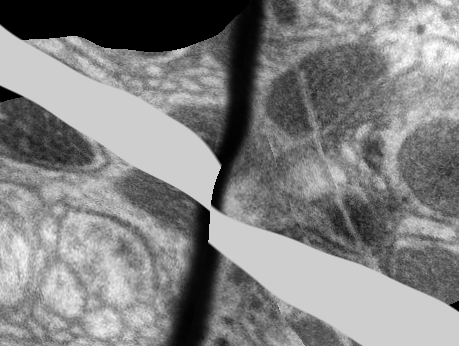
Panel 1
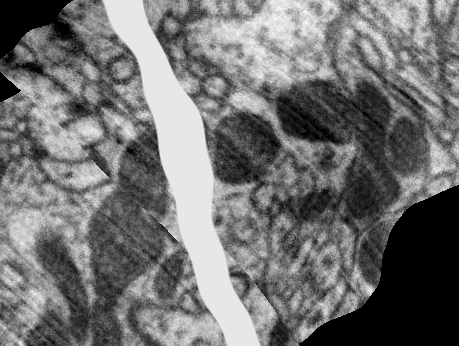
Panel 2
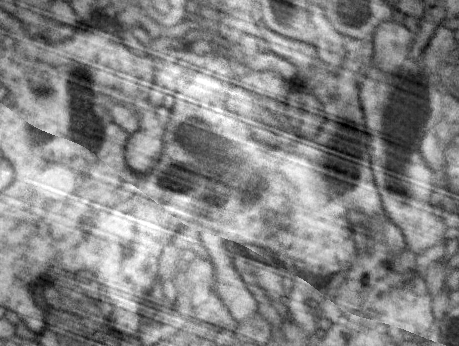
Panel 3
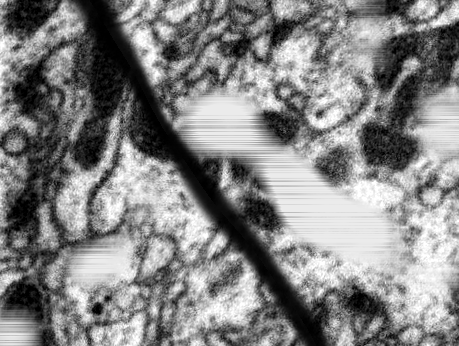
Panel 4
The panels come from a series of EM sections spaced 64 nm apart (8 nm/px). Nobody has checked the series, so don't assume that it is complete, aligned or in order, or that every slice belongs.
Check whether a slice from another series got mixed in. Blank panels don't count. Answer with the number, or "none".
1

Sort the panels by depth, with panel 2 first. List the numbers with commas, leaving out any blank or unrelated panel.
2, 4, 3

